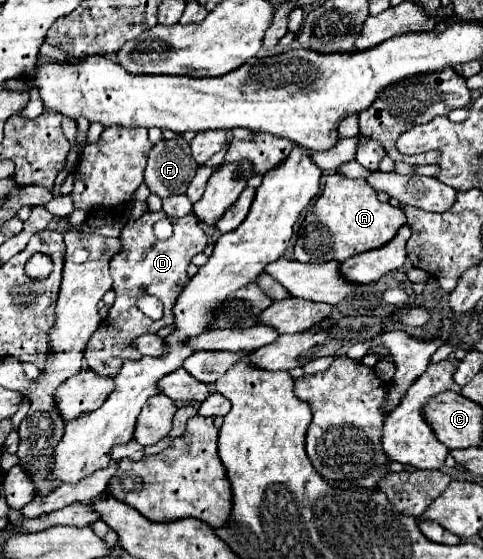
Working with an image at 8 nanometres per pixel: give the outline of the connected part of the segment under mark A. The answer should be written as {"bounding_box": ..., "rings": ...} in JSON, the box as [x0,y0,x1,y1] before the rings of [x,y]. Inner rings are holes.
{"bounding_box":[295,173,405,263],"rings":[[[331,173],[325,179],[323,193],[313,205],[317,219],[305,219],[295,243],[295,259],[301,263],[323,263],[323,261],[345,261],[357,253],[377,249],[391,241],[397,229],[405,223],[401,207],[381,203],[377,193],[367,185],[365,179],[347,179],[339,173]]]}

